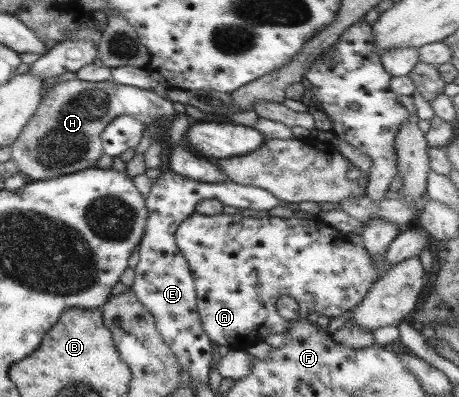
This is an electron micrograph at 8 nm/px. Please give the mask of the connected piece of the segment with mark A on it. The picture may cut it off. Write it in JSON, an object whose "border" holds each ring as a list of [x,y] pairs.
{"border":[[[194,212],[178,225],[174,236],[176,247],[186,260],[193,284],[195,285],[195,303],[201,328],[216,346],[225,345],[230,347],[230,349],[238,349],[239,347],[243,349],[259,341],[264,341],[264,337],[268,336],[268,334],[280,334],[288,331],[291,322],[294,322],[294,320],[284,320],[284,318],[281,318],[277,312],[272,309],[274,303],[280,296],[286,295],[297,302],[298,311],[295,320],[306,320],[308,313],[314,311],[318,314],[320,320],[324,322],[333,317],[338,317],[350,311],[354,306],[357,306],[357,304],[366,297],[371,285],[380,278],[378,270],[373,266],[372,260],[370,260],[368,254],[362,248],[362,244],[355,245],[354,242],[350,242],[348,235],[326,225],[315,215],[302,216],[302,219],[298,218],[298,216],[290,216],[290,218],[284,219],[269,216],[268,214],[264,217],[254,218],[243,217],[237,213],[232,215],[220,213],[212,216],[204,216]]]}

